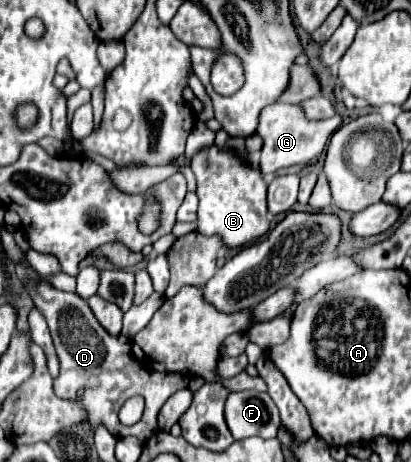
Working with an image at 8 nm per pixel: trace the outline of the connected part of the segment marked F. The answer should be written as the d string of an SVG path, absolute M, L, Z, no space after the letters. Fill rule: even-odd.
M242 390L228 394L224 418L234 440L250 436L276 438L278 434L280 414L274 400L266 392Z

